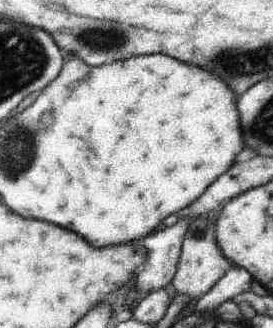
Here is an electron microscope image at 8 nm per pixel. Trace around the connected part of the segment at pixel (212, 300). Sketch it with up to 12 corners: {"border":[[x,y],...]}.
{"border":[[232,265],[225,276],[195,302],[197,312],[216,311],[249,291],[253,276]]}

